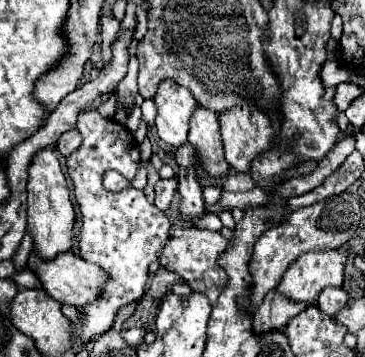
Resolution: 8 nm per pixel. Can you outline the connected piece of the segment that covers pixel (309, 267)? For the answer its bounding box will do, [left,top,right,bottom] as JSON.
[277,248,347,302]

